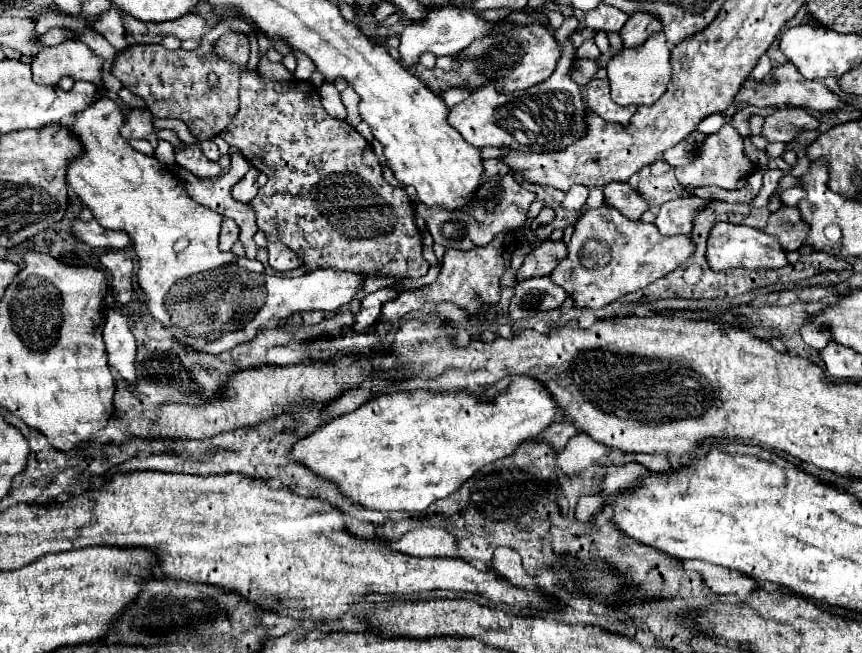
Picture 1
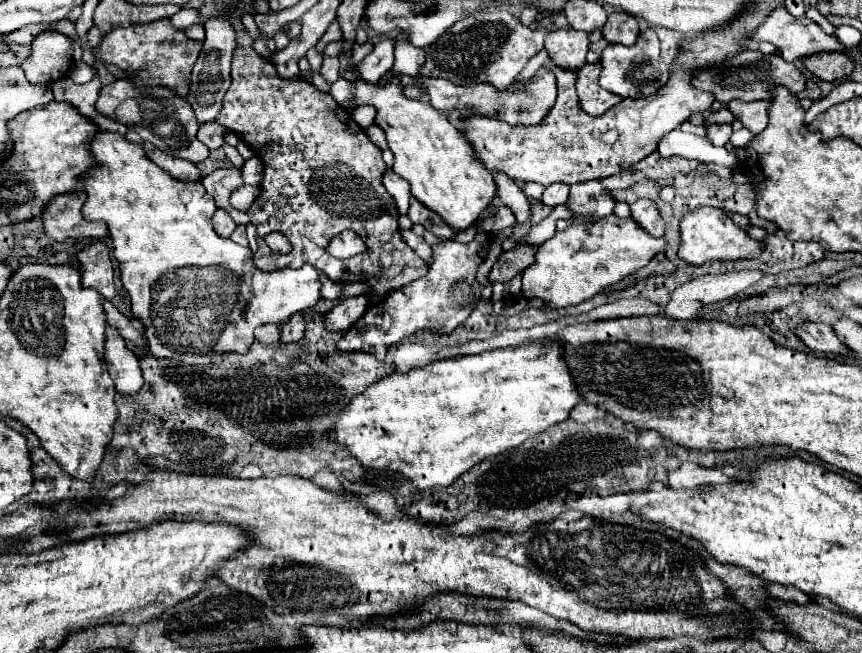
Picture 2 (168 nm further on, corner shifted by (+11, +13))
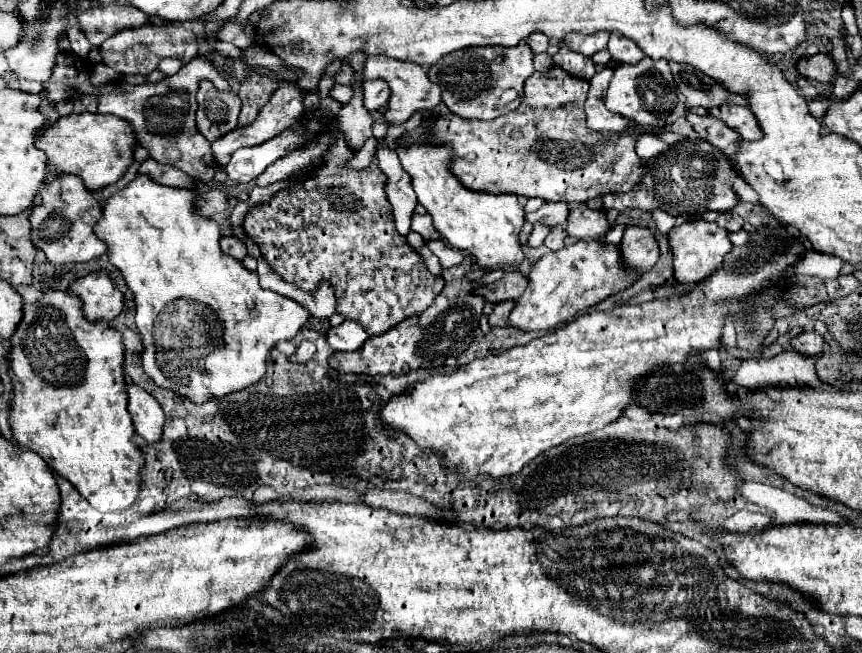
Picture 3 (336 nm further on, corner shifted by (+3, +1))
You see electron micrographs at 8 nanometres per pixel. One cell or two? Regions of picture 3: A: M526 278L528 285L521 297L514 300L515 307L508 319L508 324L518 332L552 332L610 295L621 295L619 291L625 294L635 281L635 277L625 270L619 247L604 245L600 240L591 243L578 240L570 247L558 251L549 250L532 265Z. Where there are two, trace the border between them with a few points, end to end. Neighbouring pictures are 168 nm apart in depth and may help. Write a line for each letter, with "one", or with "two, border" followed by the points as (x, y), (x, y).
A: one

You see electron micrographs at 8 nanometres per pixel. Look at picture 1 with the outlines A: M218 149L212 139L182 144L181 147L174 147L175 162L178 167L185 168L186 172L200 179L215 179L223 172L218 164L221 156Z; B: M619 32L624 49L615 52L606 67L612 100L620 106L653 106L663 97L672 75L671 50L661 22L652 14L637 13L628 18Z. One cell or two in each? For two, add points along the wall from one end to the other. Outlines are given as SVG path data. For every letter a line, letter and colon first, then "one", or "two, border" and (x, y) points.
A: two, border (200, 142), (201, 151), (217, 162)
B: two, border (662, 32), (656, 31), (637, 48), (624, 49)

